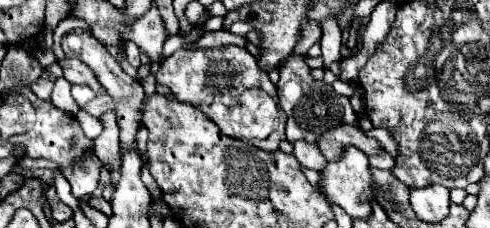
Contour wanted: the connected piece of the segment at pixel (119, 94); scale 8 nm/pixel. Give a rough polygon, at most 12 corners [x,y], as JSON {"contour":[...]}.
{"contour":[[88,32],[62,36],[114,98],[120,152],[136,150],[142,86]]}

